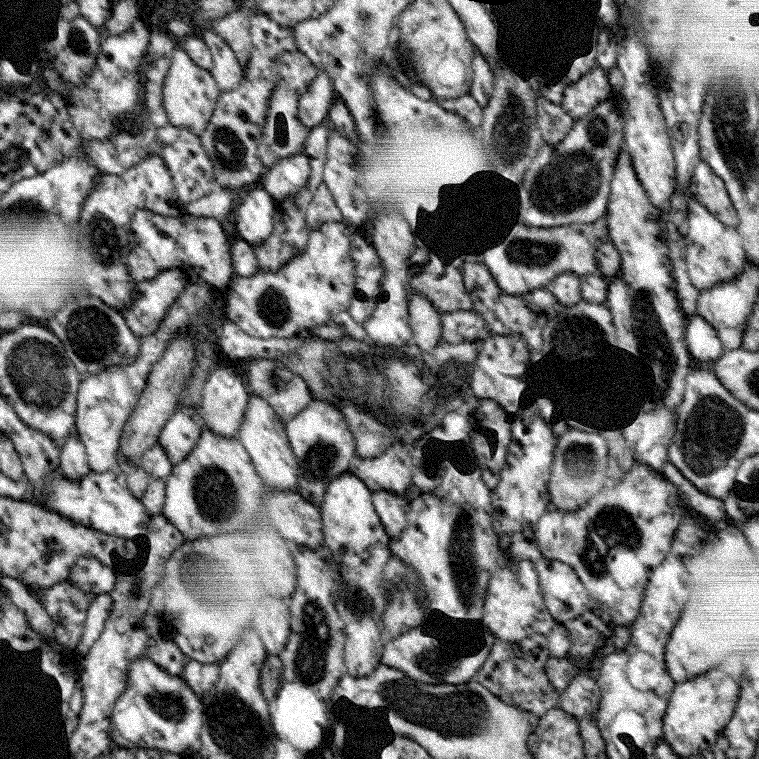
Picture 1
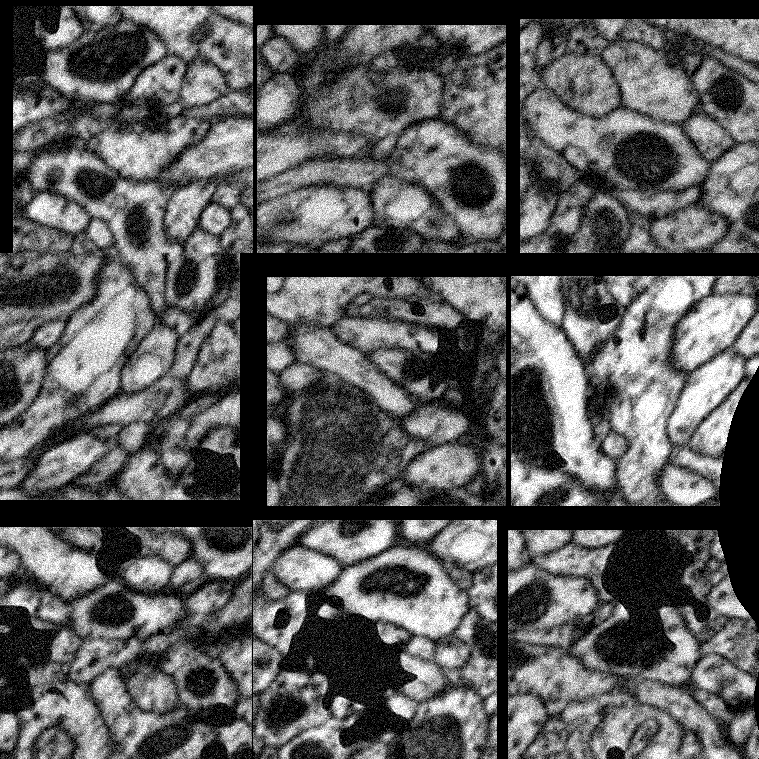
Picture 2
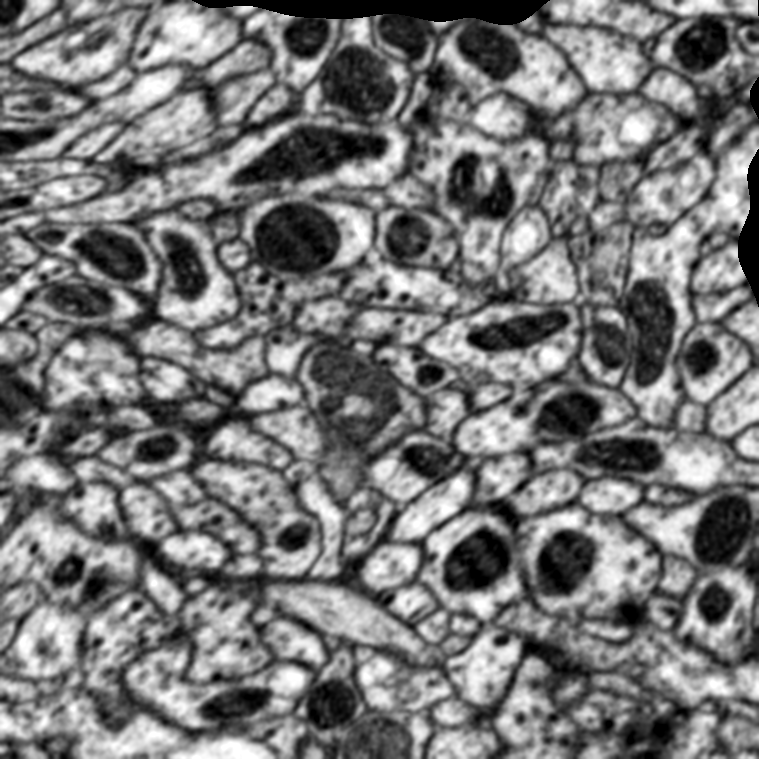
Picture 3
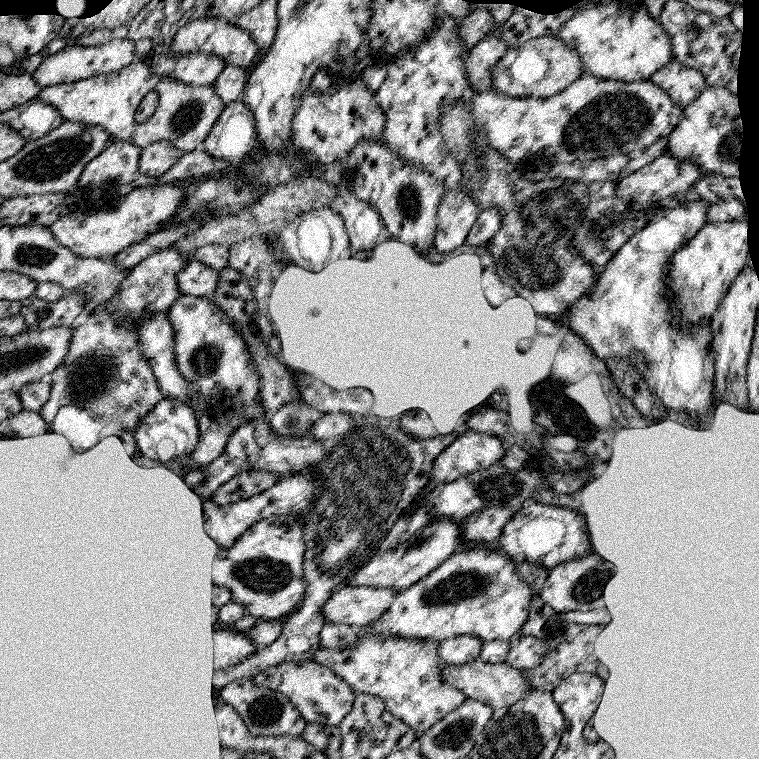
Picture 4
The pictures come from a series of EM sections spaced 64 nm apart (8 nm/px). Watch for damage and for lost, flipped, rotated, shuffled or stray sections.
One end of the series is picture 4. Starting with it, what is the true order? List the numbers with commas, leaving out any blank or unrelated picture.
4, 2, 1, 3

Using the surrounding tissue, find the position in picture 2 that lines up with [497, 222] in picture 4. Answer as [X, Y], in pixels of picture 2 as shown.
[567, 222]

